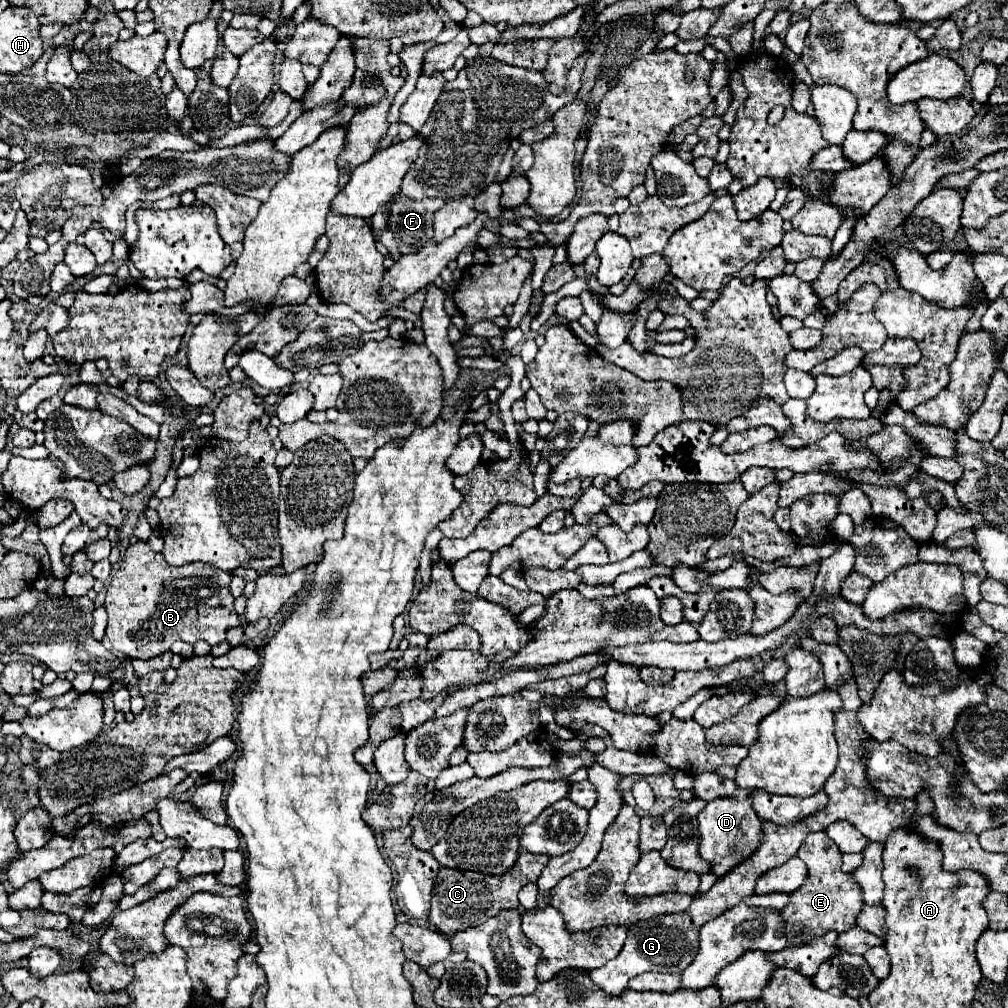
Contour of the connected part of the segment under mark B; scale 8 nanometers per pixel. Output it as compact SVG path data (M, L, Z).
M147 542L131 544L125 552L125 558L111 578L107 586L105 596L105 610L109 614L107 624L107 638L117 646L123 640L151 640L151 642L199 642L205 640L211 646L225 640L225 632L229 628L239 626L239 616L233 610L233 596L229 592L231 574L225 570L219 570L215 566L203 564L203 562L191 562L185 566L169 566L161 552L153 552Z

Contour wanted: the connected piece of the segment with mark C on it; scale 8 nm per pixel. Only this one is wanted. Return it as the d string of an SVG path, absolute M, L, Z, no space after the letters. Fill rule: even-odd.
M523 852L517 864L505 876L487 876L479 872L461 872L455 868L441 868L437 874L437 882L433 886L431 896L431 912L429 920L439 928L443 934L455 934L459 930L467 930L471 926L479 926L487 922L491 916L499 914L501 910L519 908L517 892L529 884L537 882L541 870L547 866L549 858L545 854L531 854Z

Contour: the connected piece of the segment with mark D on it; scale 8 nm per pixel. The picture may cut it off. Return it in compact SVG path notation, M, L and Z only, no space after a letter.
M717 798L707 802L707 806L697 816L699 822L699 856L711 864L709 874L717 880L729 874L739 862L747 860L761 844L763 826L751 808L751 798L733 800L733 798Z

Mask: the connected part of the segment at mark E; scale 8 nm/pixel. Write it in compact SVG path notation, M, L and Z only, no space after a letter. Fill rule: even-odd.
M813 832L805 838L797 856L807 864L809 874L799 890L791 894L791 902L781 910L787 922L787 942L789 946L805 944L815 936L823 936L829 930L845 932L855 926L855 916L863 908L861 888L851 874L841 872L841 852L827 838L825 832Z

